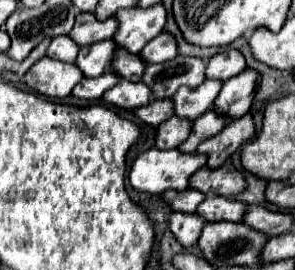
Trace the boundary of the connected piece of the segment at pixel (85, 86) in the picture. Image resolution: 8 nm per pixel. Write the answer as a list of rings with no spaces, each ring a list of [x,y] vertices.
[[[105,72],[105,76],[99,78],[83,78],[75,88],[73,96],[79,100],[99,100],[105,90],[113,88],[119,82],[119,76],[113,72]]]

